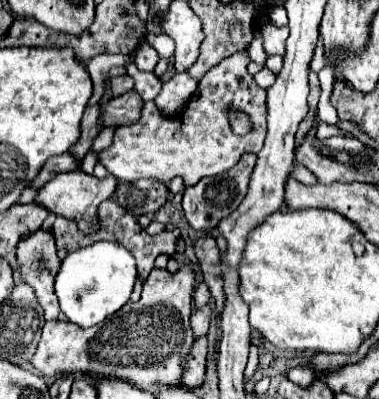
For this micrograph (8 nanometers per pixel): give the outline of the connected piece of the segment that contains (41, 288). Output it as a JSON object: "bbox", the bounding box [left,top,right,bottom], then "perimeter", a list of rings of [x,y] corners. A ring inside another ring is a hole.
{"bbox":[16,228,62,320],"perimeter":[[[40,228],[40,230],[20,238],[20,242],[16,246],[16,262],[18,262],[18,272],[20,272],[22,282],[26,282],[28,286],[34,288],[34,294],[36,294],[40,306],[44,308],[46,320],[56,320],[60,314],[60,308],[58,308],[58,298],[54,294],[54,280],[56,280],[62,260],[58,258],[58,248],[56,248],[56,240],[54,240],[52,232]]]}

